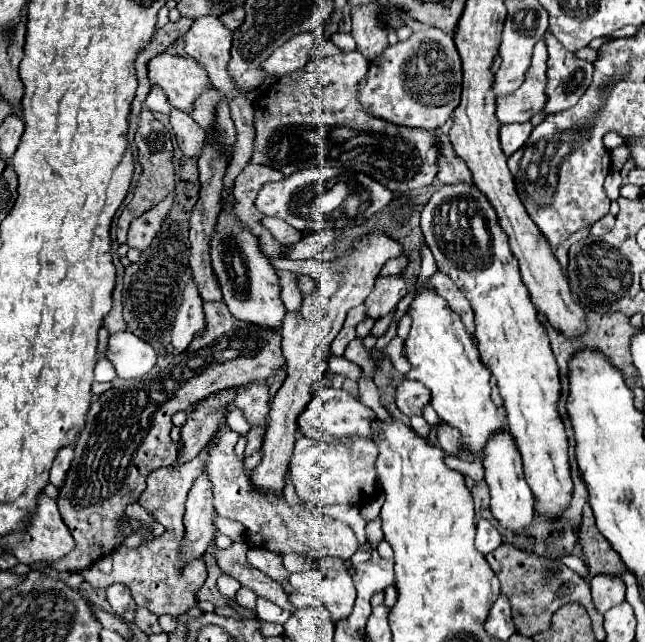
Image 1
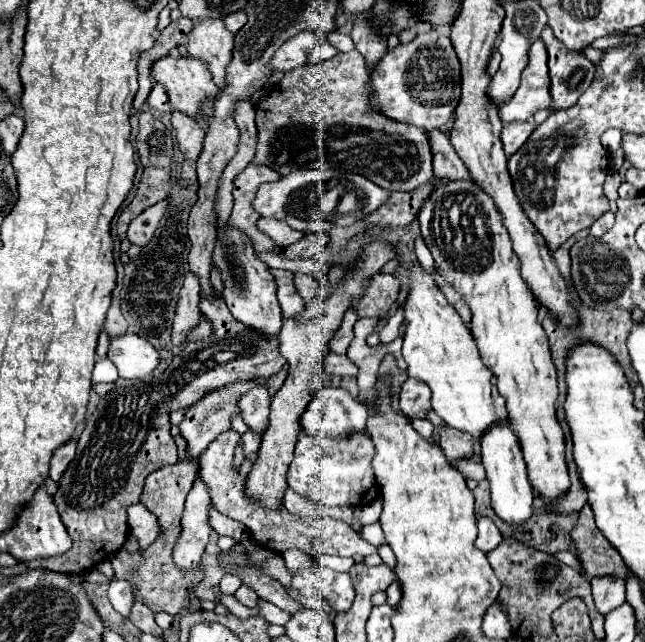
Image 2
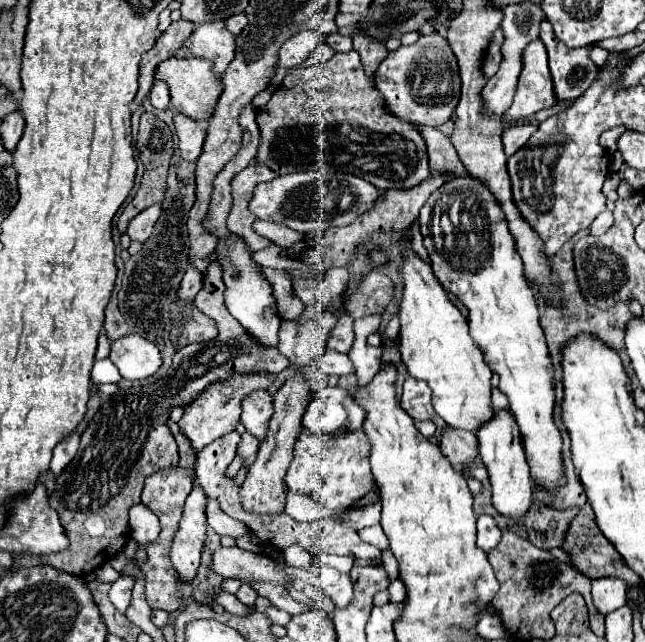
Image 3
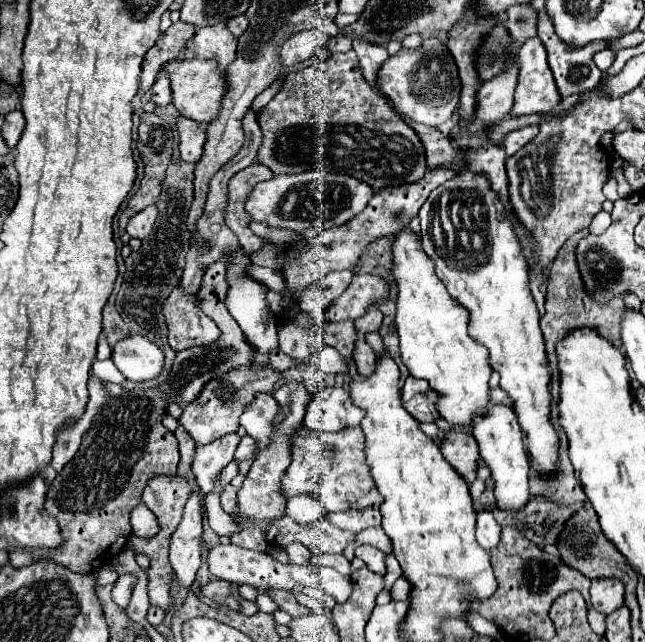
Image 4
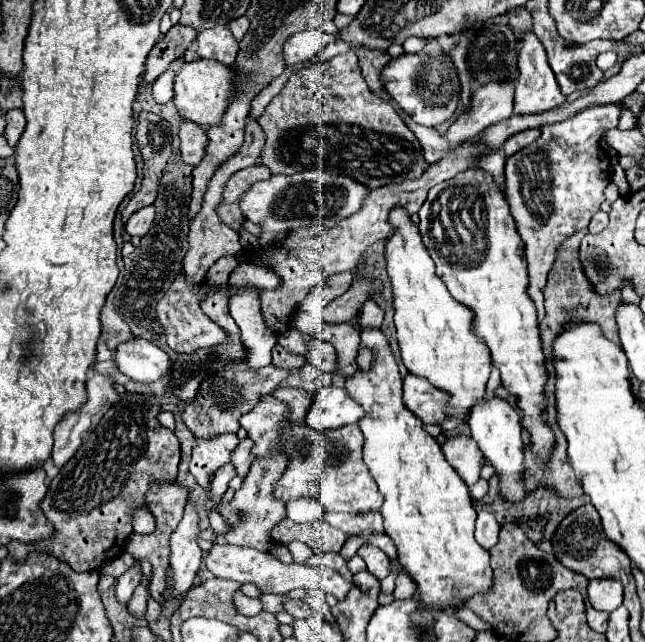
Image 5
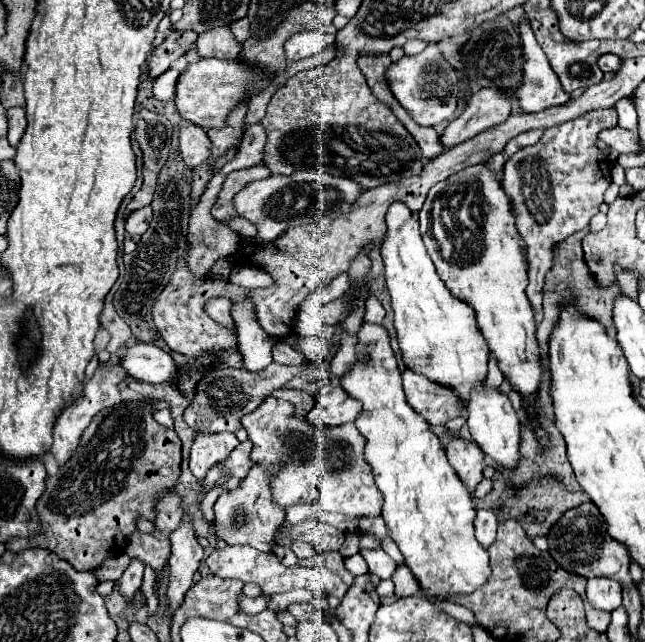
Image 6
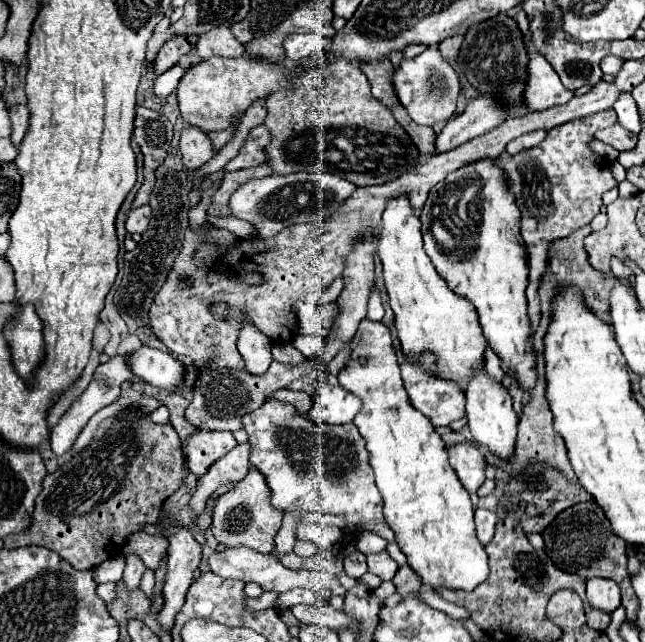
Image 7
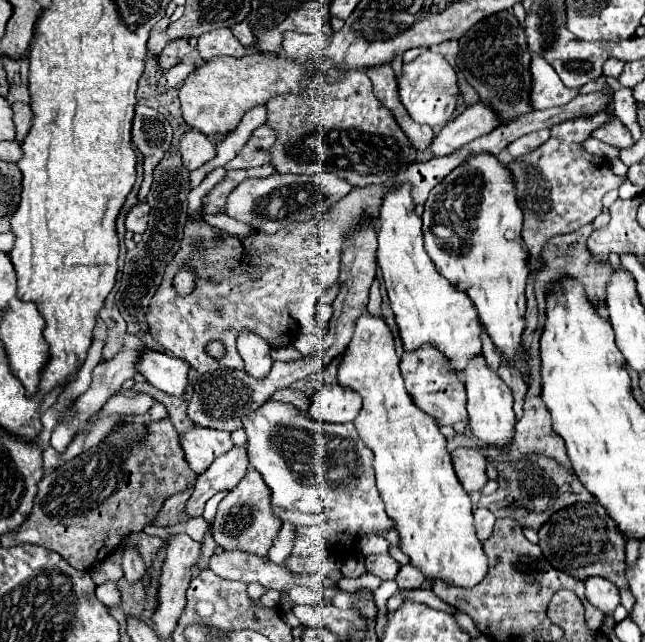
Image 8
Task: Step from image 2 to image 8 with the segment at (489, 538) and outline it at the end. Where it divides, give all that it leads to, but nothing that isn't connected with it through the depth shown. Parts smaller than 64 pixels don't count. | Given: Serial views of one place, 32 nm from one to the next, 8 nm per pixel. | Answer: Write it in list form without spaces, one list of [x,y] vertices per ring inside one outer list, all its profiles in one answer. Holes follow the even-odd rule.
[[[476,508],[474,510],[474,528],[476,528],[478,540],[490,538],[494,522],[496,522],[496,516],[490,510],[486,510],[486,508]]]

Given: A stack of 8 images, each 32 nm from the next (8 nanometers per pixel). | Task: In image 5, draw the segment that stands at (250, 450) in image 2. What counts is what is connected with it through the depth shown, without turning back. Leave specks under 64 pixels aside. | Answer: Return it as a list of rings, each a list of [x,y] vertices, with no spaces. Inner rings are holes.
[[[246,438],[246,440],[242,440],[238,446],[236,446],[236,450],[232,452],[232,458],[230,458],[230,464],[234,466],[234,470],[236,470],[236,474],[238,476],[246,476],[248,474],[248,470],[250,470],[250,466],[252,466],[252,462],[254,462],[254,458],[252,458],[252,454],[250,454],[250,450],[252,450],[252,440],[250,438]]]

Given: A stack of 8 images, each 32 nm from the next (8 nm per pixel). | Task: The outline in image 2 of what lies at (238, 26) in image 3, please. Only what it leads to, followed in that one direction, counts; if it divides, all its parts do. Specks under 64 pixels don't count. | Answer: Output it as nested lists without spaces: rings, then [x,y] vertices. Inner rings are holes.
[[[236,12],[236,14],[230,14],[230,16],[226,16],[224,18],[224,24],[226,24],[226,28],[230,30],[230,32],[238,32],[244,24],[246,24],[246,14],[244,12]]]

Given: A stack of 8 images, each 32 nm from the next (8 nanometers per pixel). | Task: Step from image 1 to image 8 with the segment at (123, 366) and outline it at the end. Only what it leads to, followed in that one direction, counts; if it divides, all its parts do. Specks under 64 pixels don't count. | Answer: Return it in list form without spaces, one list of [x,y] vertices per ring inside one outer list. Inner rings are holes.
[[[146,350],[138,362],[138,370],[148,378],[152,386],[170,396],[180,398],[190,388],[190,366],[184,360],[164,352]]]

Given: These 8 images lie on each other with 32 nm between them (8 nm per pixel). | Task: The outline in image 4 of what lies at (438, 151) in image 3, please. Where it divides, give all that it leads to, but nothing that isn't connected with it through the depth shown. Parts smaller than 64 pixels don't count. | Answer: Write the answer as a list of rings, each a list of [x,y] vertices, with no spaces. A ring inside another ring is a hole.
[[[406,120],[406,122],[410,124],[410,128],[422,140],[422,146],[426,150],[428,168],[434,168],[434,166],[440,166],[440,164],[456,160],[456,150],[452,148],[450,140],[444,134],[440,134],[436,128],[430,128],[430,126],[422,126],[422,124],[410,122],[410,120]]]

